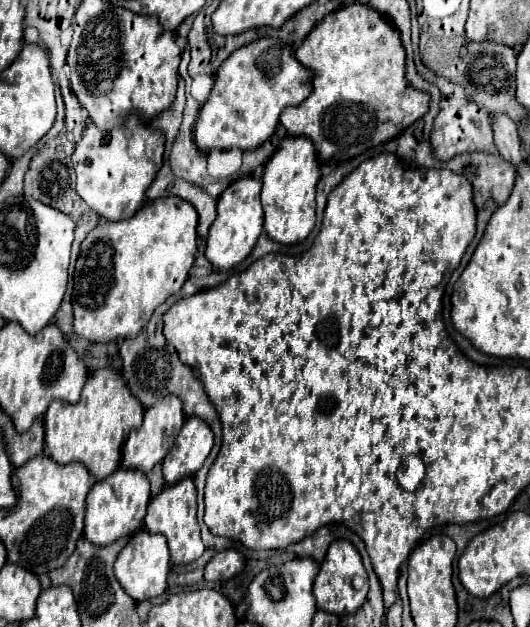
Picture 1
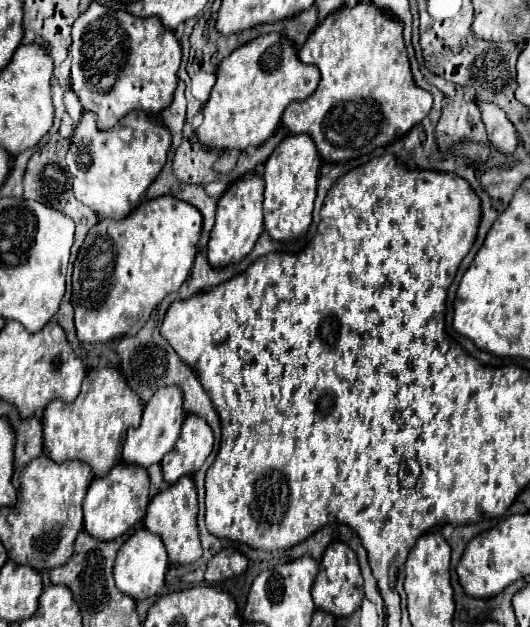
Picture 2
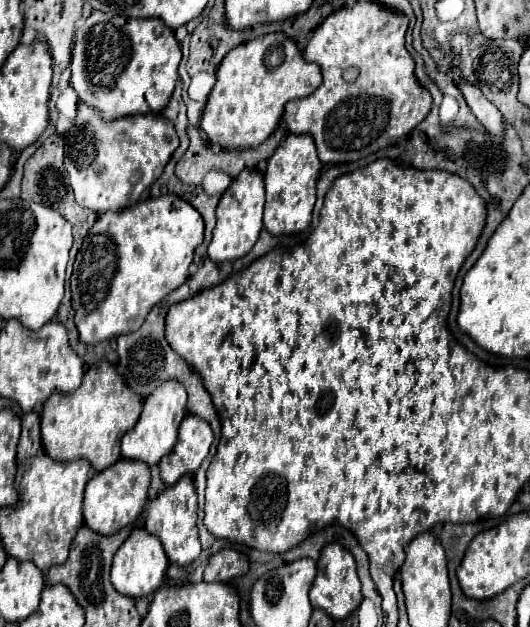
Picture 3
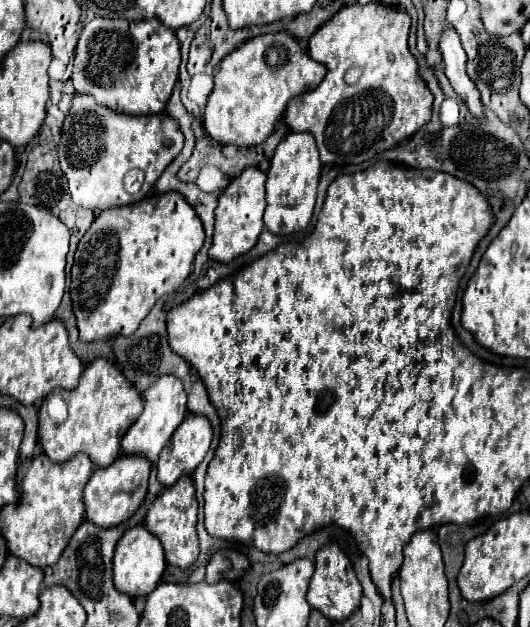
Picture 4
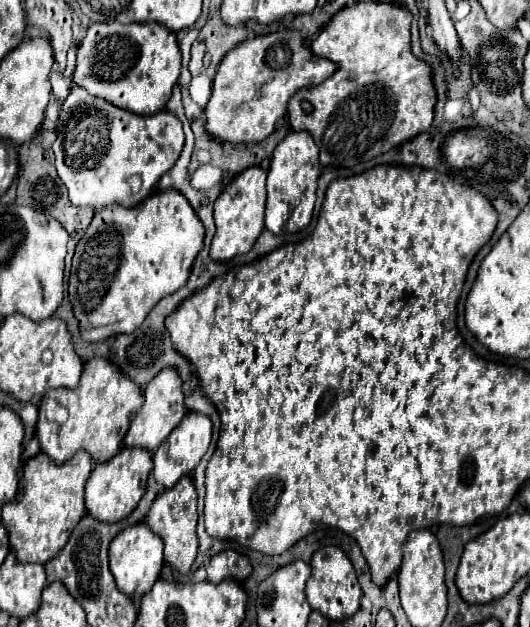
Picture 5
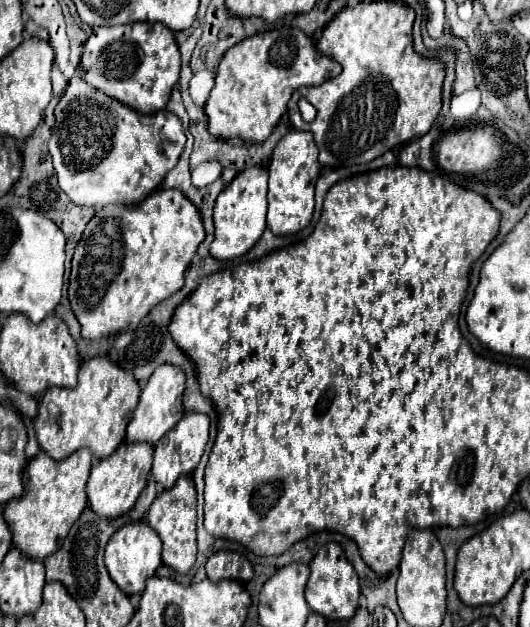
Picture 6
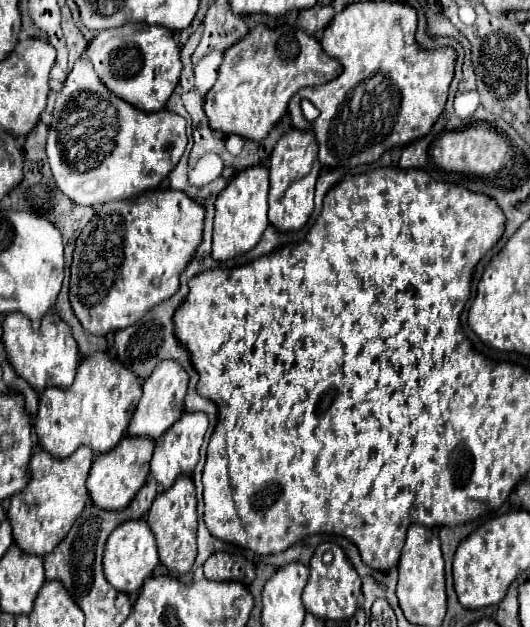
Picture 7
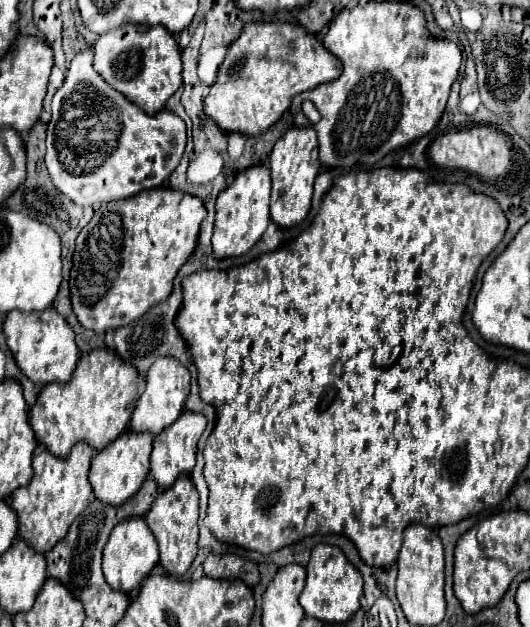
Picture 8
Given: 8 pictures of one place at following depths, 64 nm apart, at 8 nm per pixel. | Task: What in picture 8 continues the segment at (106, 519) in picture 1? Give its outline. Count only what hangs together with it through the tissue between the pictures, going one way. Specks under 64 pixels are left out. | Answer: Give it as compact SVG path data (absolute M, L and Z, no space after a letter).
M126 430L116 442L108 444L104 450L100 450L92 458L88 480L92 484L96 500L108 502L110 506L120 506L128 498L132 498L132 494L136 494L136 490L140 490L146 474L150 472L152 440L154 440L154 434L150 434L150 432L136 434L132 430Z

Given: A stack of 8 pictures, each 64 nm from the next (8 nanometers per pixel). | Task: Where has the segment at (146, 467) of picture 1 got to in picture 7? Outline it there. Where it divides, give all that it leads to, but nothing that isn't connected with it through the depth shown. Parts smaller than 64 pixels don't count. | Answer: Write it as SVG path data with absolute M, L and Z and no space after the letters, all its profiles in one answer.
M172 360L160 362L154 372L150 374L148 380L144 380L144 392L142 398L136 406L136 412L130 420L128 426L128 436L138 436L138 438L160 438L184 412L184 396L186 396L186 386L188 386L188 374L186 370Z

